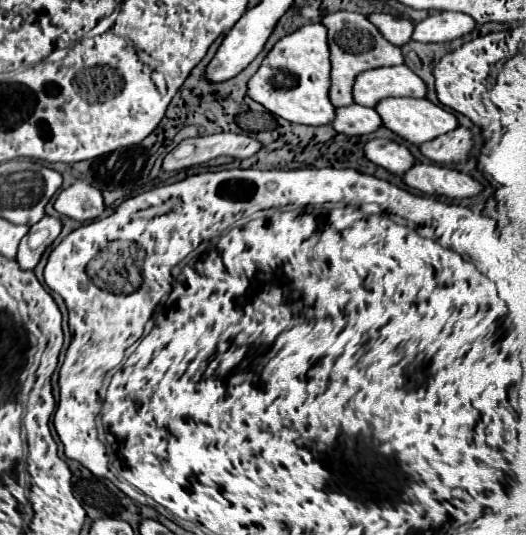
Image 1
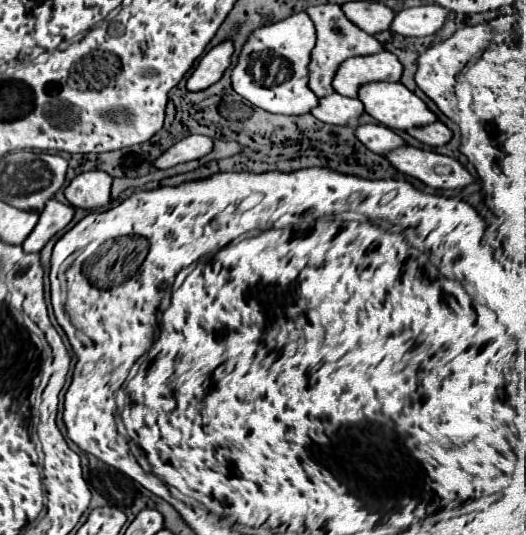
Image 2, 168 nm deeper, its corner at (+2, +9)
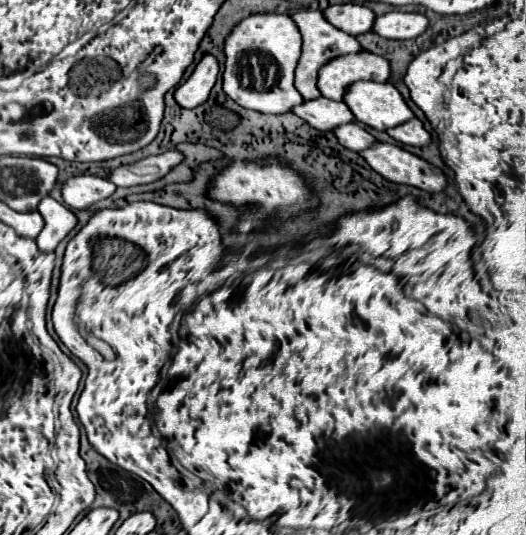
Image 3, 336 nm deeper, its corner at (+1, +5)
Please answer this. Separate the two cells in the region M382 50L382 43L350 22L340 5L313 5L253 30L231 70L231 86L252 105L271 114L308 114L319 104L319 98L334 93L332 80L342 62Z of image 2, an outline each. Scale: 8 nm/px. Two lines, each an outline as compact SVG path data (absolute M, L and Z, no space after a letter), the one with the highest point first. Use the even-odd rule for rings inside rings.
M338 4L313 5L306 8L304 12L311 17L316 33L316 46L311 51L308 65L308 85L313 94L321 98L334 93L332 80L342 62L355 56L377 54L383 50L383 45L376 40L374 35L367 34L355 26L355 23L350 22Z
M302 11L272 24L258 26L251 32L231 70L231 86L252 105L271 114L303 115L319 104L308 85L308 65L316 46L315 26Z

